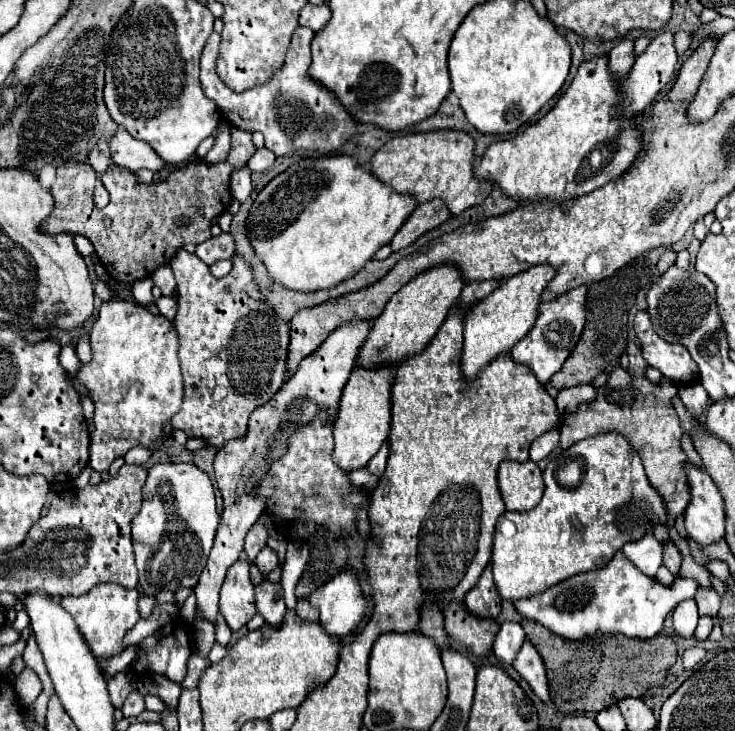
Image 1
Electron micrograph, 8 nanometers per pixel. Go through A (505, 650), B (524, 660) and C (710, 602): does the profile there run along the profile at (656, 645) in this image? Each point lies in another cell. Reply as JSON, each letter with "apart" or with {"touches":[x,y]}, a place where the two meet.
{"A":{"touches":[522,629]},"B":{"touches":[543,664]},"C":"apart"}

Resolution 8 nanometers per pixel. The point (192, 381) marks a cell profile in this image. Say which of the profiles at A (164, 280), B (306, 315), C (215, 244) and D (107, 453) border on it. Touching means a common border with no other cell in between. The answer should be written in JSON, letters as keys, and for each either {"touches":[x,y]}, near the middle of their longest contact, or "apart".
{"A":{"touches":[174,279]},"B":{"touches":[288,349]},"C":{"touches":[201,259]},"D":{"touches":[179,368]}}

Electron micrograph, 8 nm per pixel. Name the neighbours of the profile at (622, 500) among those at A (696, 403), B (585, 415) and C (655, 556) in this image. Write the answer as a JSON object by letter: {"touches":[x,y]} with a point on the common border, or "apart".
{"A":"apart","B":{"touches":[640,459]},"C":{"touches":[636,540]}}

